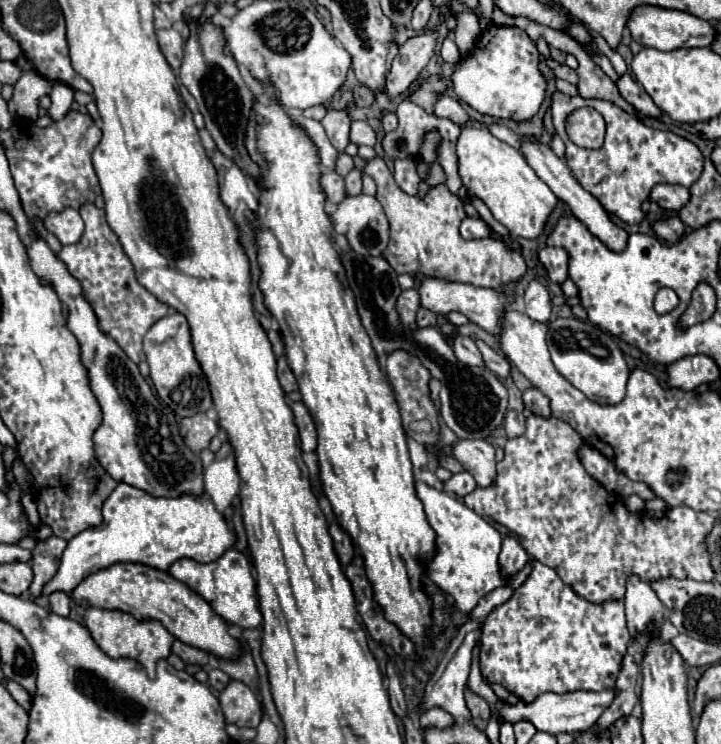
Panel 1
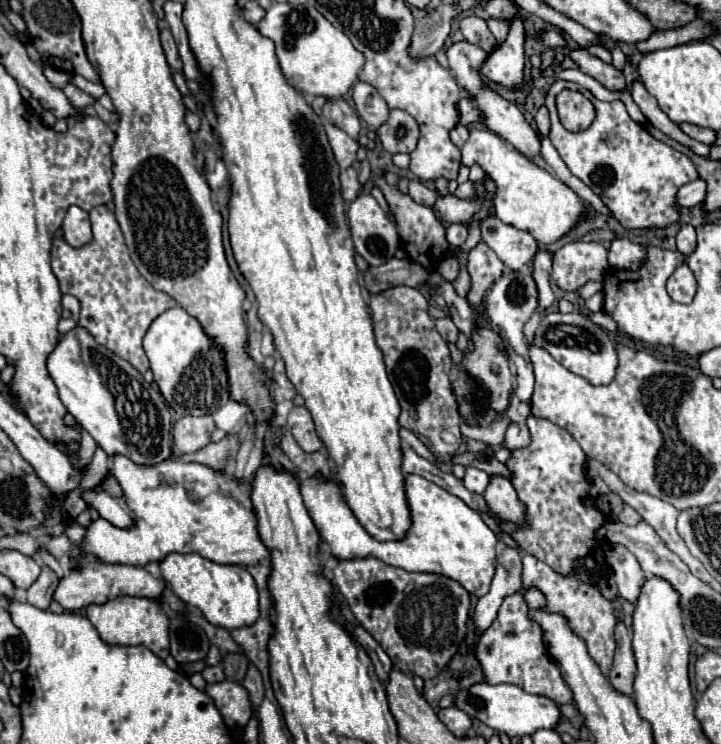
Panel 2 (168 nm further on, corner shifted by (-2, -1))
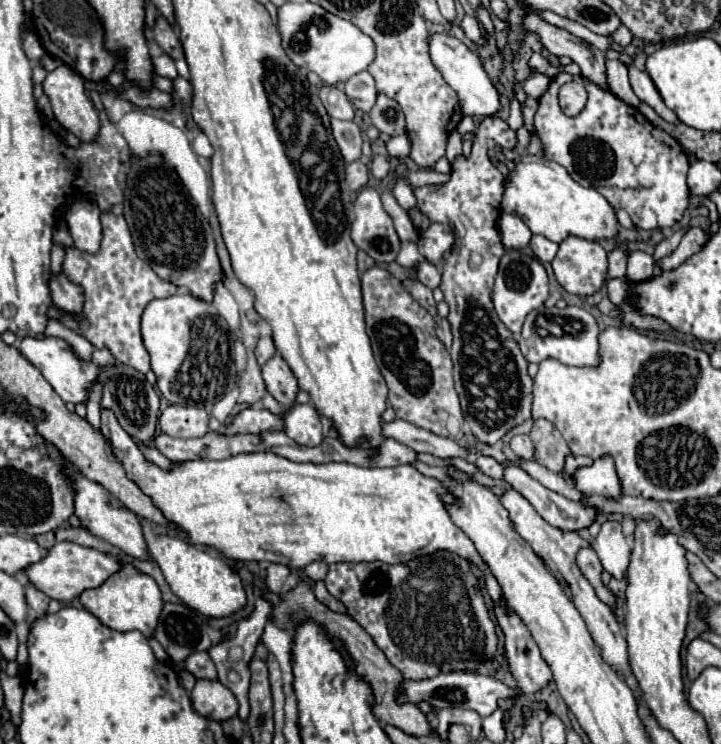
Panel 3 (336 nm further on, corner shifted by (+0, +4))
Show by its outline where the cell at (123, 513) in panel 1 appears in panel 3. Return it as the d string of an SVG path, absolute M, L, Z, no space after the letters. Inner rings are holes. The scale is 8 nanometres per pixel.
M100 409L102 423L100 429L112 445L116 457L124 463L124 469L140 489L152 497L154 505L164 513L168 521L178 525L190 543L212 547L226 559L234 561L274 561L294 569L302 569L312 561L384 561L384 563L408 563L416 555L430 555L438 549L450 549L460 557L474 561L486 575L486 589L490 597L508 607L502 589L494 575L488 571L486 563L478 557L472 541L450 521L444 503L452 503L454 495L432 477L424 477L412 465L398 467L358 467L348 463L294 463L276 453L246 453L234 455L222 461L186 461L170 471L160 469L148 461L138 445L120 429L112 409Z

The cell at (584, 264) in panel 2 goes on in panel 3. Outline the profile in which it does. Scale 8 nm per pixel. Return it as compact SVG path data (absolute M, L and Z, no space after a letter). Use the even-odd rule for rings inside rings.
M566 237L552 261L558 283L574 295L588 297L602 289L608 271L608 255L596 241Z

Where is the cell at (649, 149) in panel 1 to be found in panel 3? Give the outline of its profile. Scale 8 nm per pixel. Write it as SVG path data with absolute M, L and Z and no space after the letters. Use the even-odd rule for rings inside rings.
M560 73L550 81L550 87L538 101L534 131L542 143L542 157L560 163L582 187L594 187L596 191L660 189L660 193L672 193L680 201L688 201L690 197L686 185L688 155L682 145L660 127L654 127L636 107L626 105L614 93L600 89L582 75ZM568 81L582 83L588 91L586 107L576 117L564 115L558 103L558 89Z

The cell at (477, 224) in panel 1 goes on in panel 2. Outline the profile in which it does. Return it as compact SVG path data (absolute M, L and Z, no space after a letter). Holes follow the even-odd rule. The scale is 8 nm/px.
M450 224L446 230L446 238L454 246L462 246L466 236L468 236L468 228L464 224Z

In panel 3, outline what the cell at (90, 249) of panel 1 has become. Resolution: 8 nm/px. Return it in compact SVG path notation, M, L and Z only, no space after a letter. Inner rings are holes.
M114 213L102 215L104 239L102 247L96 255L84 253L80 249L66 249L66 259L62 271L66 277L80 287L84 287L84 309L82 321L74 321L72 313L64 313L62 323L76 333L84 335L96 349L110 349L110 353L124 365L138 369L140 373L150 371L150 357L144 349L140 335L140 317L144 307L152 299L170 297L180 291L180 287L160 279L146 261L140 261L134 249L132 235L128 233L128 223L124 217L116 217Z

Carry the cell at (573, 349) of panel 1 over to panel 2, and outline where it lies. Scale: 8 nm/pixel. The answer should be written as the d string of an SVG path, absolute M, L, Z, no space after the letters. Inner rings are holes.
M570 312L570 314L546 314L534 334L534 344L546 348L566 370L586 378L592 386L608 386L614 380L618 368L618 354L614 342L608 334L590 322L590 318Z

